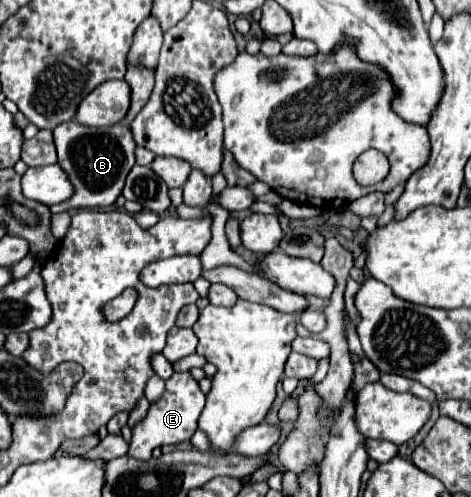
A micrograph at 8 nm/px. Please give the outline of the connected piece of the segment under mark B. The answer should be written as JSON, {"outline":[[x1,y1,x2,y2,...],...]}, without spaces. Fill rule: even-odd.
{"outline":[[67,121,53,129,53,137,57,145,57,163,67,173,75,193,67,201,53,205,51,213,113,205,121,195,125,177,135,165,135,141,131,139,129,127,123,123,111,127,85,127,75,121]]}

